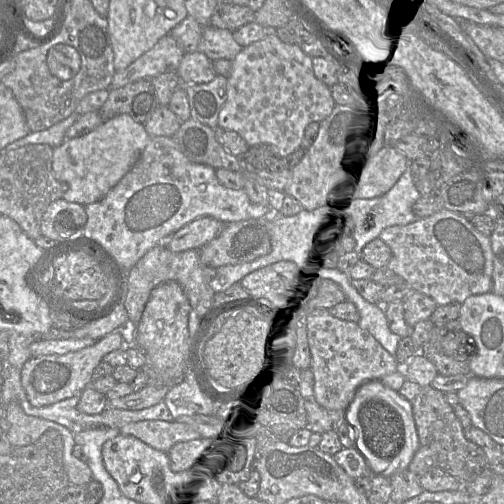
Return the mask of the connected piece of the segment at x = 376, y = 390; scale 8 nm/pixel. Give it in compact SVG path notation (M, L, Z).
M380 380L362 386L344 412L346 423L355 431L355 449L364 457L372 475L390 478L407 470L420 448L412 413L412 403Z

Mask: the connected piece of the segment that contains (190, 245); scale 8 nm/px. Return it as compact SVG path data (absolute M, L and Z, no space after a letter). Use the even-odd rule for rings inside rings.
M201 217L183 226L162 244L172 252L199 250L213 240L224 225L214 218Z

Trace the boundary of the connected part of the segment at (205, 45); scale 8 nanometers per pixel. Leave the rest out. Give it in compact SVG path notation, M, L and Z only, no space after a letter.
M211 25L203 27L198 51L204 53L209 59L232 61L242 49L243 47L234 39L232 31Z

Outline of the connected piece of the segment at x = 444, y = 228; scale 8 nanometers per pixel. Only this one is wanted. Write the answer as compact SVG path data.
M443 208L430 217L407 225L387 227L379 238L392 251L386 268L401 277L412 290L431 297L438 306L462 304L468 297L492 289L490 237L479 233L467 218L457 213Z

